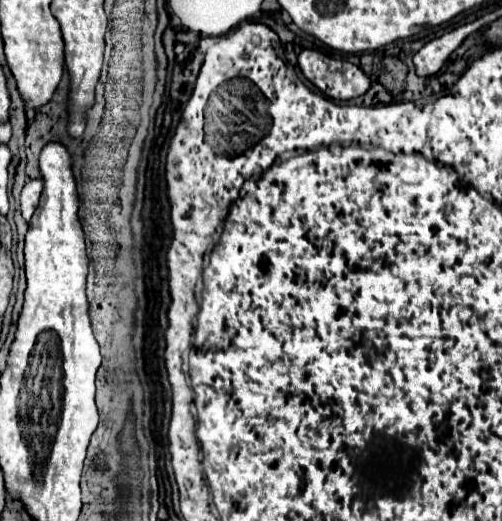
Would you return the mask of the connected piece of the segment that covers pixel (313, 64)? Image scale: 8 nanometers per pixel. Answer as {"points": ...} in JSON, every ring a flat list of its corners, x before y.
{"points":[[303,50,299,54,299,68,309,82,335,100,357,98,371,86,371,80,359,66,347,60,329,58,317,50]]}

